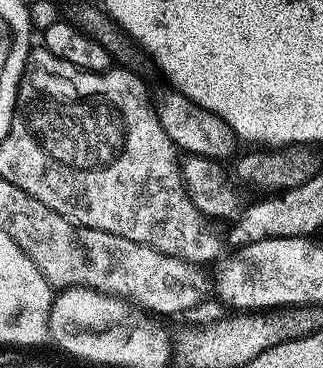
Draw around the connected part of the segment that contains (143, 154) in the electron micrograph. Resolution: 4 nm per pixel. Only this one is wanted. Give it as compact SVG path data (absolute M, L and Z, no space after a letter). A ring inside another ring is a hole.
M42 45L33 46L28 52L28 60L24 66L24 75L28 78L28 83L20 83L20 87L32 87L32 91L52 91L52 95L72 95L72 91L80 91L80 95L104 95L108 103L119 103L123 108L125 119L128 120L128 139L124 142L122 154L124 159L120 163L112 163L108 171L72 171L72 187L64 183L64 187L56 187L60 195L44 195L37 197L50 209L54 209L62 217L66 217L72 223L77 223L80 227L90 229L102 229L106 233L114 233L118 237L126 237L130 241L138 241L142 245L150 245L167 255L179 255L181 257L196 257L200 255L199 262L208 265L212 259L212 250L216 243L207 235L200 231L202 216L195 205L188 200L188 195L184 191L184 183L180 180L180 168L178 164L178 151L173 146L170 137L162 129L162 124L158 121L158 113L153 107L153 98L150 96L150 88L139 79L132 71L116 71L109 69L102 71L83 71L70 61L62 61L62 57L54 57ZM68 195L84 195L80 203L60 203L60 199L68 199Z

